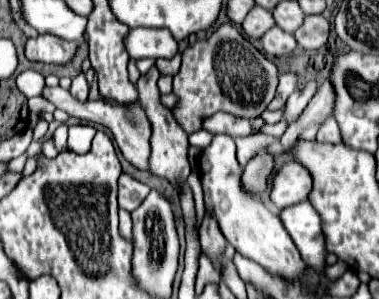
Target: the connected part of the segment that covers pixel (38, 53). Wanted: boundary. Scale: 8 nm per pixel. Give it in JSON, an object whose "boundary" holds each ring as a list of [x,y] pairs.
{"boundary":[[[38,36],[26,42],[26,58],[32,62],[44,62],[44,64],[64,66],[72,62],[76,50],[78,50],[76,42],[68,42],[56,36]]]}

